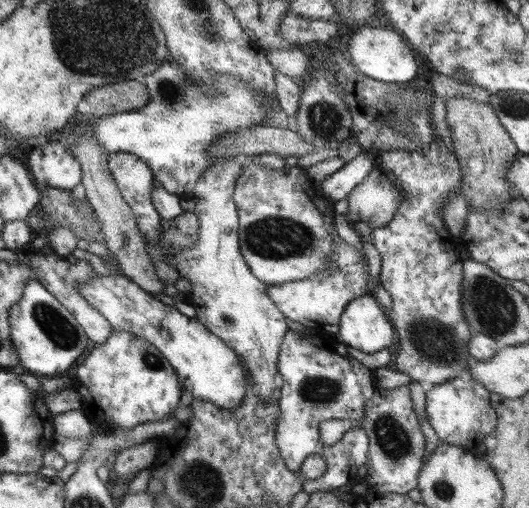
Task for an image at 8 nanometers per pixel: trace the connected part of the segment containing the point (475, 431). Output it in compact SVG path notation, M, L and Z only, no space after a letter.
M462 371L452 380L437 384L425 394L425 414L440 442L471 448L491 435L497 425L497 414L490 404L490 395L479 382Z

